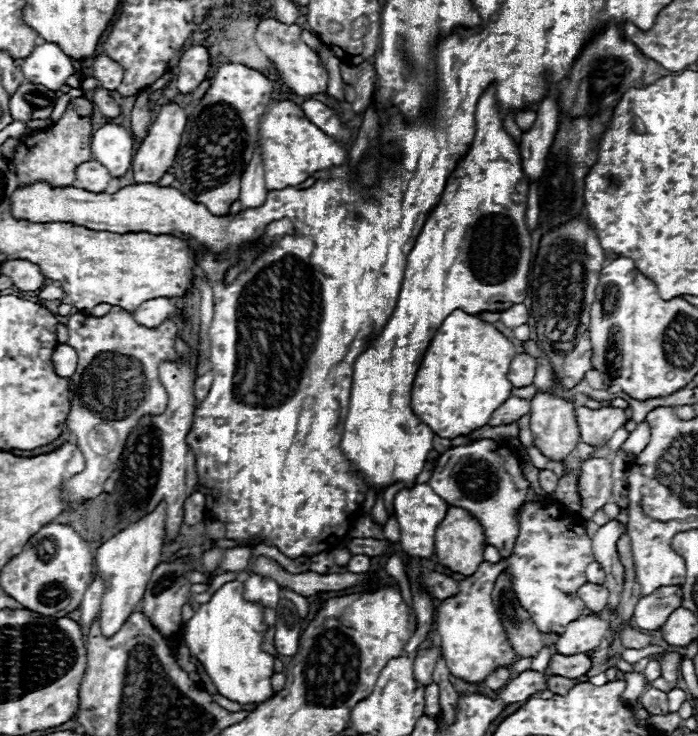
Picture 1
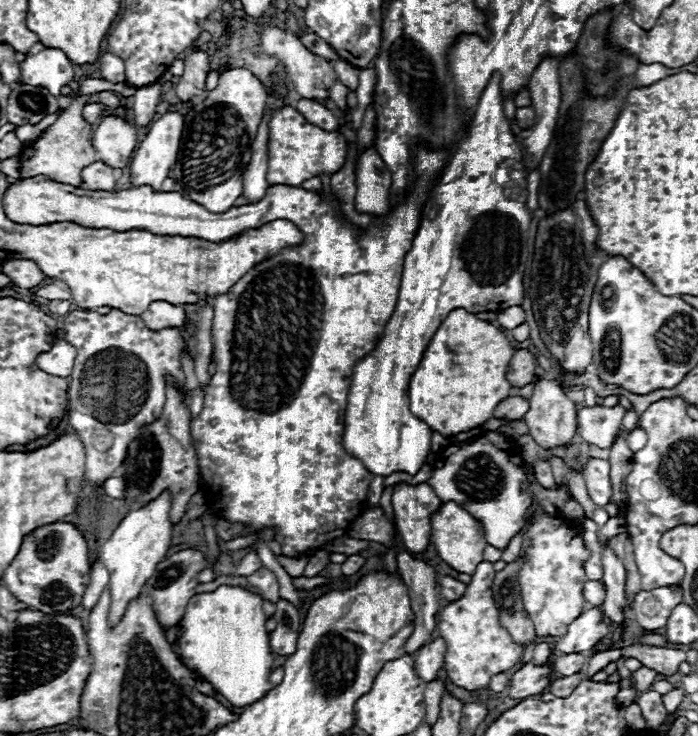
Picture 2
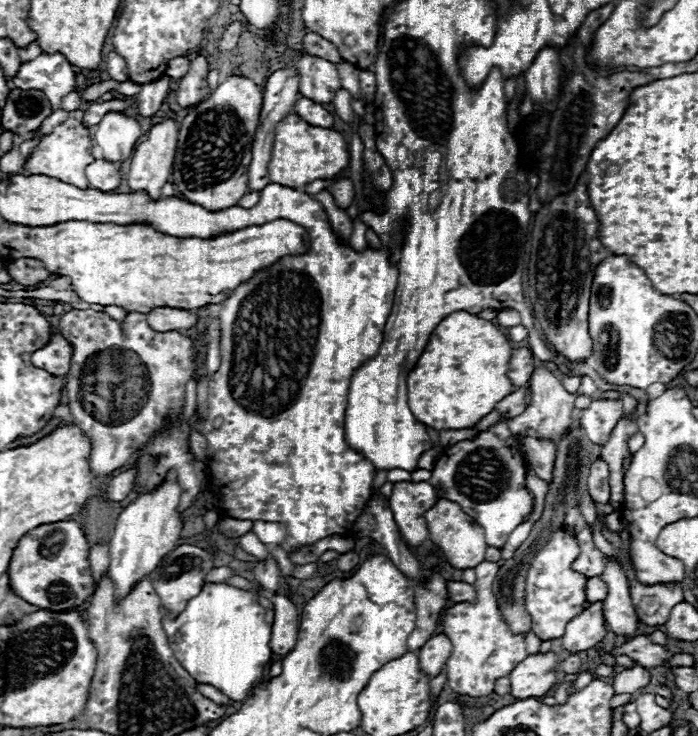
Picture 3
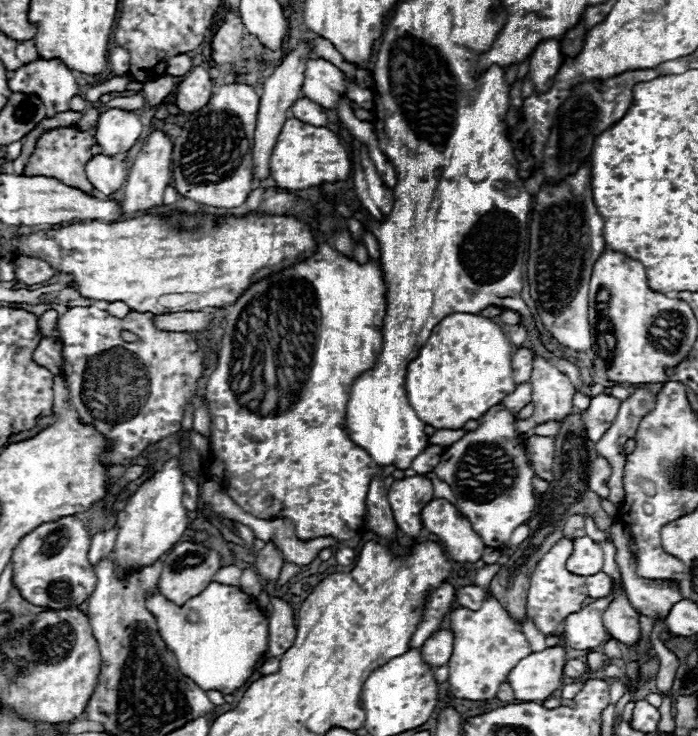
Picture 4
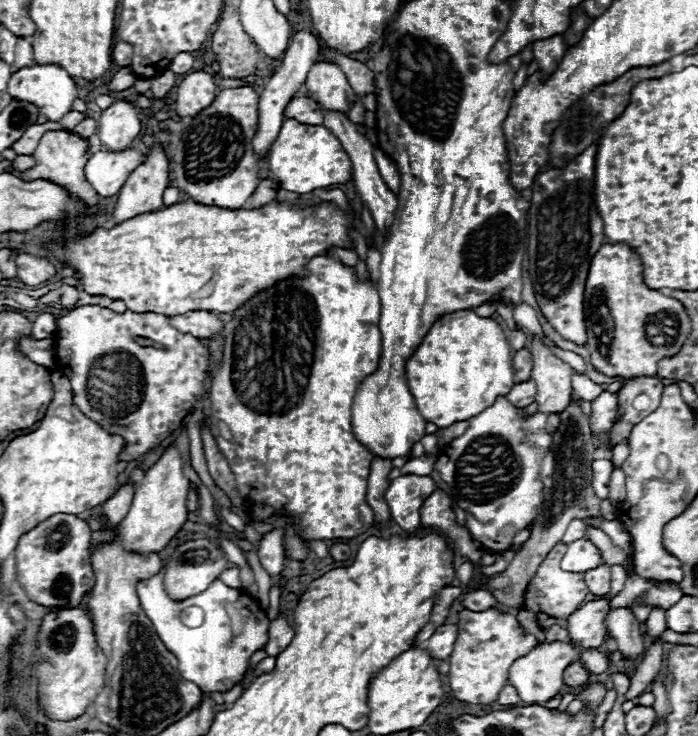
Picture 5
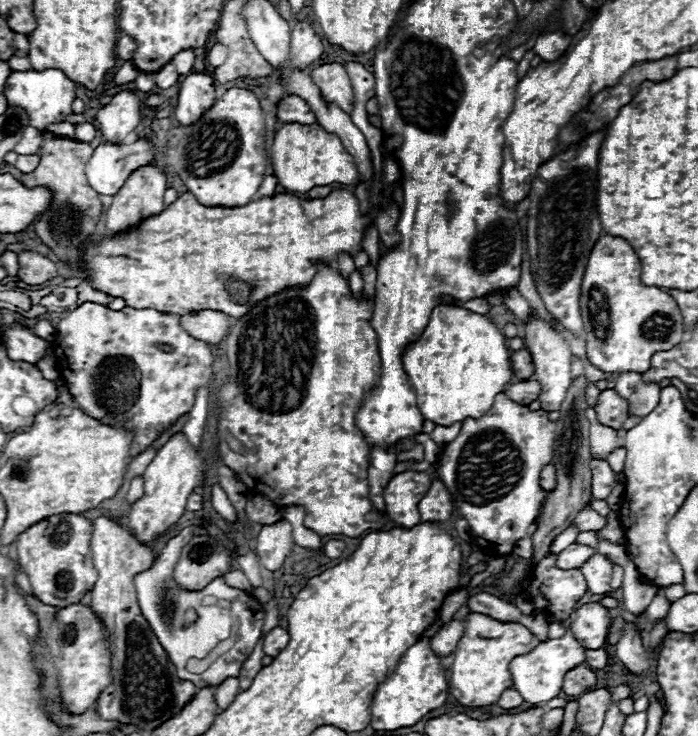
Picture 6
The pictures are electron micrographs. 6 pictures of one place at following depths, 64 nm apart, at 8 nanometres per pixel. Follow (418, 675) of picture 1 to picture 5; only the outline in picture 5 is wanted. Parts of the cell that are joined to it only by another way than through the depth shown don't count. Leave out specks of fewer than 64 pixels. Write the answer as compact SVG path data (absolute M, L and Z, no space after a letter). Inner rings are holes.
M444 624L442 628L438 628L438 632L434 632L434 636L430 636L430 640L426 640L426 644L422 644L422 648L426 648L426 652L434 656L434 660L446 660L452 654L456 636L458 636L456 626Z

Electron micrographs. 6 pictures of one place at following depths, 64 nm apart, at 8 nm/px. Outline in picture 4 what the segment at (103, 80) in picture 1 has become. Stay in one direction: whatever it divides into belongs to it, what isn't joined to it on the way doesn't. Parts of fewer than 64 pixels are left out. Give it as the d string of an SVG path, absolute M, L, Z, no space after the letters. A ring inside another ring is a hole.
M112 48L108 52L108 62L114 76L128 74L128 52L124 48Z

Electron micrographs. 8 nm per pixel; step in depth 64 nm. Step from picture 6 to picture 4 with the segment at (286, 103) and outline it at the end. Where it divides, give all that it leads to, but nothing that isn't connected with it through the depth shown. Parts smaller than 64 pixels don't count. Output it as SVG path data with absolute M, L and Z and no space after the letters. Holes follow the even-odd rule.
M308 98L296 100L290 108L290 114L306 124L312 124L312 126L328 126L328 116L326 116L324 108Z

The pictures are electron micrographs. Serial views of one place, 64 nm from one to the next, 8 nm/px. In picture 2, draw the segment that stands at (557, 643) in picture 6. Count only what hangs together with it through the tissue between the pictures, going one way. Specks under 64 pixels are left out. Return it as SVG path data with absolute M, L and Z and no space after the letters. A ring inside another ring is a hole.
M548 662L546 666L526 664L518 672L512 674L510 684L508 684L508 694L514 700L524 700L528 696L542 694L550 686L552 680L554 680L552 662Z

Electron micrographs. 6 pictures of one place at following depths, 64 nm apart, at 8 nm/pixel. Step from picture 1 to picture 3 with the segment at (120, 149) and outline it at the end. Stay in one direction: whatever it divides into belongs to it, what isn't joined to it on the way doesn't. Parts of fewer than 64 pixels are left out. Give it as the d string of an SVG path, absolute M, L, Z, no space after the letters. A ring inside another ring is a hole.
M108 112L94 132L94 144L100 146L102 158L122 164L134 152L134 146L140 138L140 124L134 118L128 118L120 112Z

